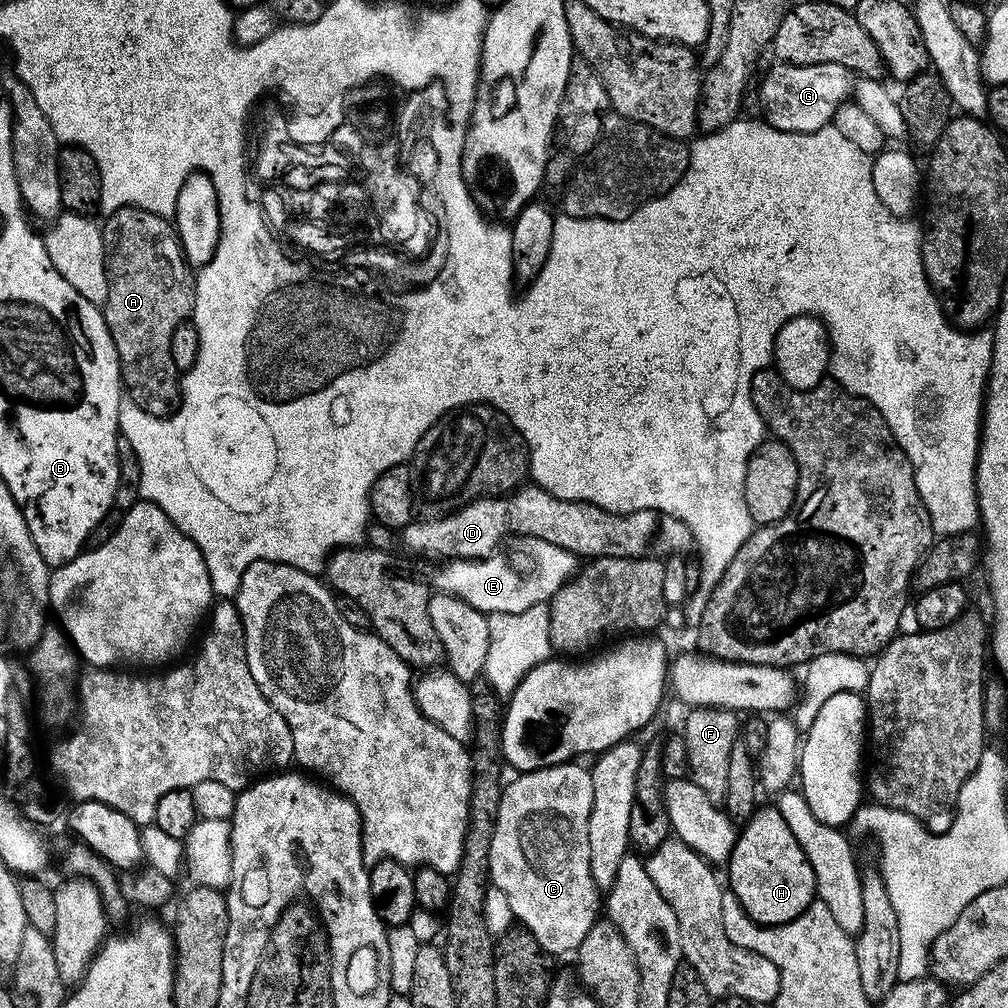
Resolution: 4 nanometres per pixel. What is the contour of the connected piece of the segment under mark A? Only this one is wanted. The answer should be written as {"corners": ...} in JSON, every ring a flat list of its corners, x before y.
{"corners":[[119,208,103,221,104,265,108,275,108,297,102,306,104,321,120,359,120,374,126,392,151,416,171,416,180,402,181,377,170,354,170,338,178,318,187,321,196,306,196,276,187,260,173,221,145,208]]}

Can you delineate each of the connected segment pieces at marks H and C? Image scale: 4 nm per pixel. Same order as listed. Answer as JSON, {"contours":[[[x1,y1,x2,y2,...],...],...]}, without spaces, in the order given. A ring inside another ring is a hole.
{"contours":[[[757,807,742,824,736,837,732,857,726,865,727,887,744,907,750,919,771,926,785,924,801,916,817,899,812,863,806,858,794,830,782,818,779,807]],[[569,762,556,764,552,768,539,768,537,772,521,772,515,777,517,780,512,780,509,784,507,781,500,793,496,829,488,851,488,874,491,883,498,890,502,890,502,894,506,894,506,902,510,902,513,917,527,929,530,935,537,939,542,949,556,958,559,958,563,952,575,953,576,949,580,947,582,938,586,938,586,934,590,934,590,926,596,924,602,912,602,892,596,887,590,866,590,834,588,831,590,830,590,810,594,806,594,782,591,771,587,767,583,768,580,764,583,763]]]}

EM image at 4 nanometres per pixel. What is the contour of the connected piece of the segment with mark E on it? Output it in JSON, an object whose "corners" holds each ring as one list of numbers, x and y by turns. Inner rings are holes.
{"corners":[[532,540,532,553,520,564,520,572,508,560,503,560,500,554,494,554,484,560,452,560,449,561,436,576,436,588,448,595,455,595,464,600,468,605,485,614,505,612,518,614,528,610,535,604,547,605,555,596,561,586,567,584,578,571,578,557,572,552,567,552,562,546,554,546,545,540]]}

